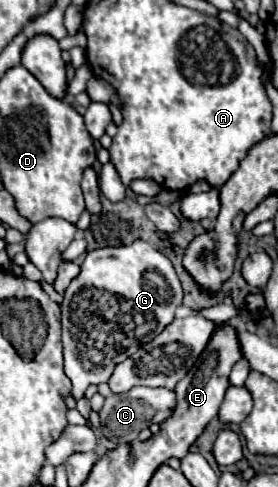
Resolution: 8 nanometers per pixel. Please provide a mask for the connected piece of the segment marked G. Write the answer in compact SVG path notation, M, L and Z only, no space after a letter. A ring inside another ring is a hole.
M134 241L134 243L130 243L130 245L106 247L106 249L96 249L96 251L100 251L102 257L100 257L100 259L88 259L88 257L84 259L84 263L80 265L80 275L78 275L78 277L70 283L70 287L66 289L66 293L64 293L64 303L62 303L64 371L66 371L66 375L68 375L70 381L72 381L72 395L74 395L74 399L80 399L80 397L84 395L84 391L86 391L88 385L92 385L92 383L98 385L98 383L108 381L110 375L112 375L112 371L114 371L114 367L116 367L118 363L126 361L126 359L128 359L130 355L134 355L142 345L146 345L146 343L150 343L154 337L158 337L158 333L162 333L162 331L174 321L174 311L176 311L176 307L182 303L182 285L180 285L180 279L178 279L174 267L172 267L170 259L164 257L158 249L154 249L150 243L146 243L146 241Z

